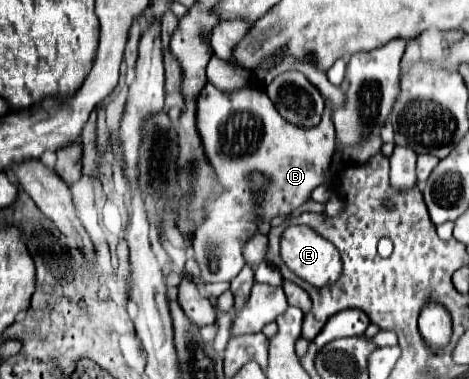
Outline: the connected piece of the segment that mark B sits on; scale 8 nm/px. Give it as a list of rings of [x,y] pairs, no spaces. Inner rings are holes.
[[[208,83],[198,97],[196,129],[204,137],[204,153],[216,169],[216,179],[224,185],[224,193],[216,201],[208,201],[208,217],[192,237],[192,251],[204,281],[232,281],[246,265],[242,247],[258,231],[256,223],[278,215],[286,217],[286,213],[310,201],[310,193],[328,181],[332,153],[336,151],[332,111],[326,103],[322,121],[302,129],[276,113],[264,89],[246,85],[238,91],[220,91]],[[254,171],[264,173],[270,187],[260,205],[252,201],[252,189],[248,189],[248,173]]]

